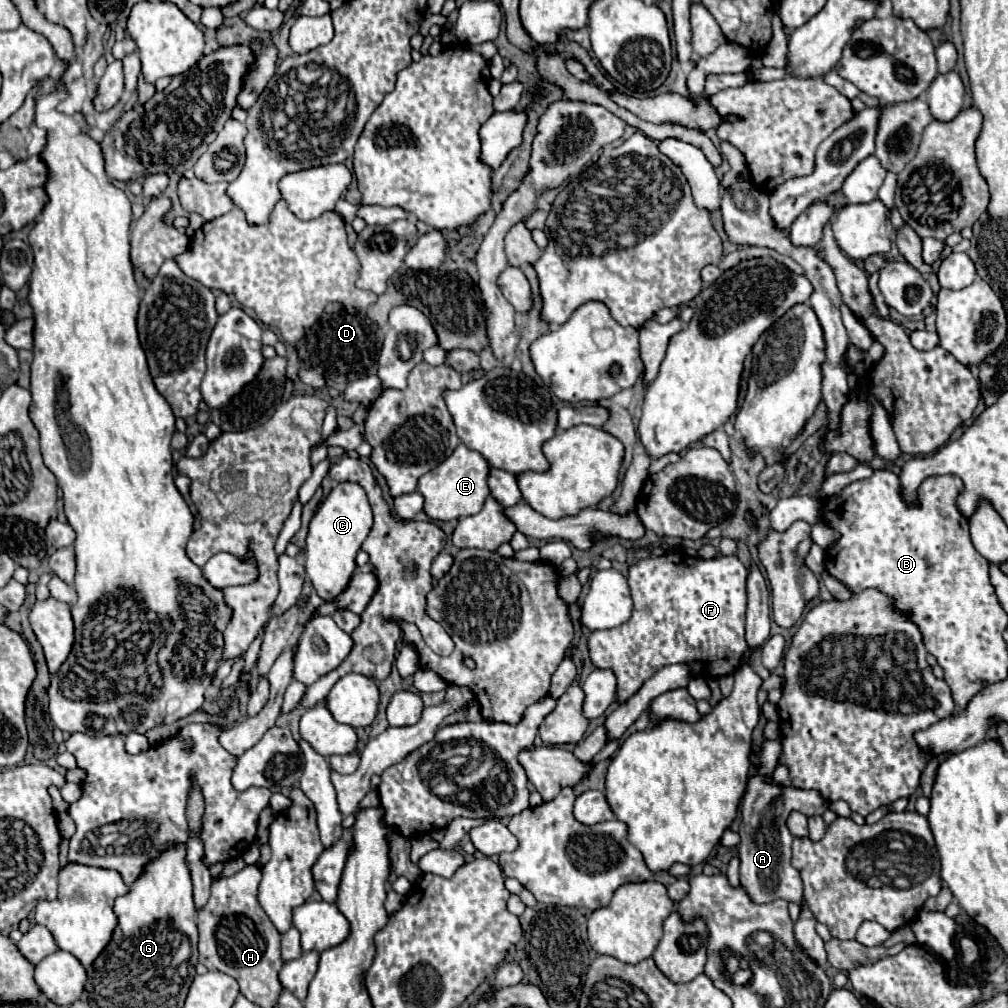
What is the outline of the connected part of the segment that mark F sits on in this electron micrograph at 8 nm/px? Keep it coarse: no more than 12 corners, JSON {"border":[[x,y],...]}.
{"border":[[672,551],[630,567],[632,617],[592,631],[624,703],[658,669],[734,673],[746,567]]}

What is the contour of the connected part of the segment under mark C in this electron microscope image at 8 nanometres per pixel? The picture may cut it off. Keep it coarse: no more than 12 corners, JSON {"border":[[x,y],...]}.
{"border":[[336,483],[310,521],[306,575],[324,601],[348,585],[372,527],[360,483]]}

